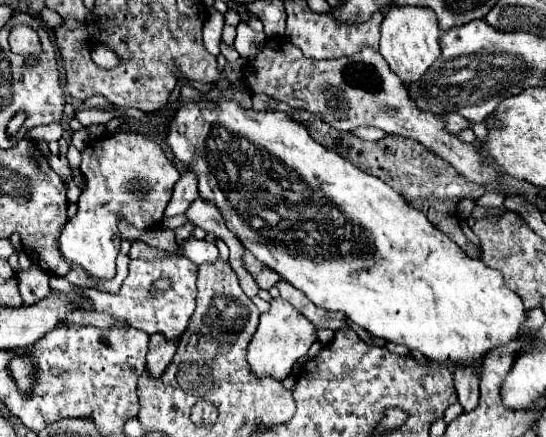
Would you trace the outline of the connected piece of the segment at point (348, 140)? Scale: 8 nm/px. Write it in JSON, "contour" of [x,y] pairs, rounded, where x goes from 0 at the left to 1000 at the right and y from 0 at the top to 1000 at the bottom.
{"contour":[[[540,252],[533,261],[533,270],[548,284],[555,284],[562,293],[562,302],[595,339],[617,348],[621,357],[628,357],[632,366],[639,366],[643,375],[650,375],[654,384],[661,384],[665,394],[698,407],[705,421],[712,421],[723,439],[731,439],[742,462],[771,485],[789,485],[789,513],[797,522],[804,522],[815,540],[822,540],[833,558],[841,558],[863,590],[877,590],[881,572],[870,568],[852,535],[841,522],[841,499],[837,499],[837,462],[848,453],[881,453],[888,444],[888,426],[866,421],[859,412],[852,412],[848,403],[837,398],[837,389],[808,366],[804,357],[797,357],[793,348],[786,348],[775,330],[756,325],[749,316],[738,311],[723,311],[723,307],[709,307],[701,320],[694,325],[665,325],[658,316],[650,316],[639,302],[625,302],[606,293],[603,284],[595,284],[584,265],[573,265],[559,252]]]}

